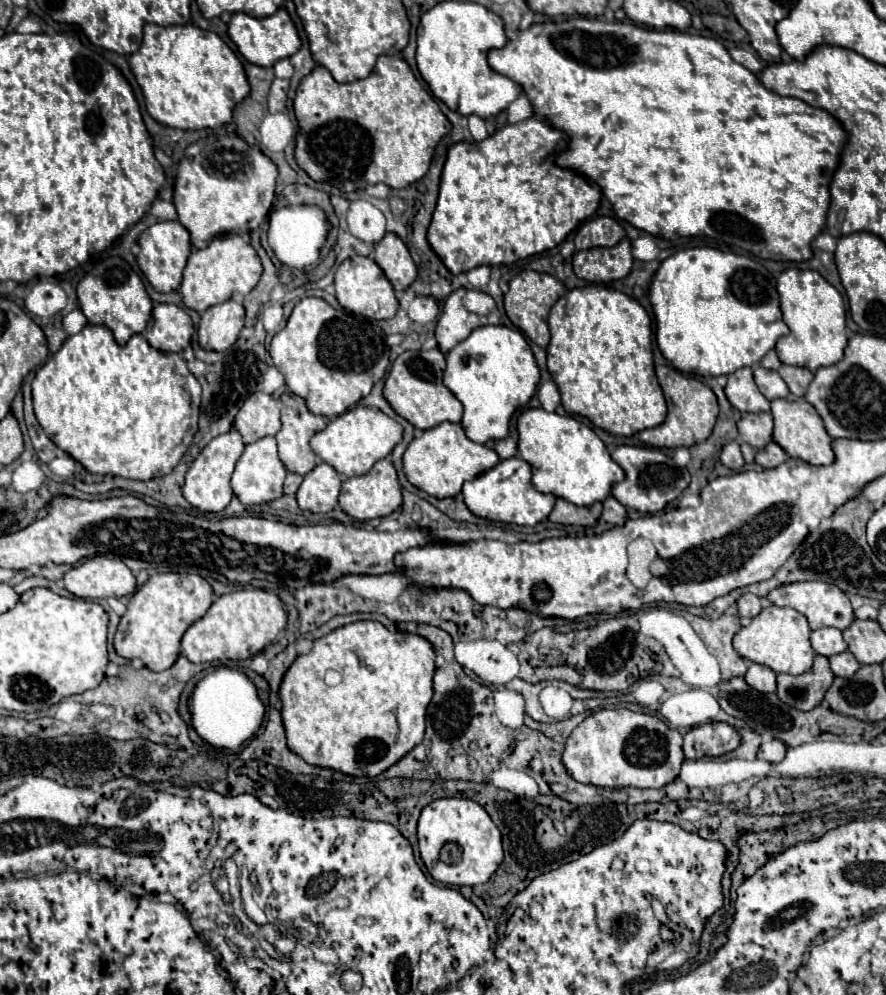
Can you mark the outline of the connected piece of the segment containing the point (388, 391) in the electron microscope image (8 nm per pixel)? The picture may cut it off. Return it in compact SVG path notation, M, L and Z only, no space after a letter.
M420 350L420 352L404 352L400 354L386 378L384 384L384 398L394 408L394 412L406 418L414 428L428 430L442 422L460 422L462 420L462 404L456 396L442 384L442 372L446 368L444 354L434 350Z

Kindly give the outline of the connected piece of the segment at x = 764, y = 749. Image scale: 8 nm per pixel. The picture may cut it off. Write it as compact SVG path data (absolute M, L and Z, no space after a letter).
M768 740L768 742L762 742L760 750L758 750L758 758L760 760L766 760L770 764L778 764L782 758L784 758L784 750L786 750L786 744L780 742L780 740Z

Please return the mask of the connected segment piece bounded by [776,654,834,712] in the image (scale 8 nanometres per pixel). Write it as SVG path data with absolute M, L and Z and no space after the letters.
M818 654L814 658L814 666L808 672L800 674L800 676L778 674L776 676L776 682L778 682L776 694L784 704L808 712L822 702L832 680L834 680L834 674L828 666L828 658Z

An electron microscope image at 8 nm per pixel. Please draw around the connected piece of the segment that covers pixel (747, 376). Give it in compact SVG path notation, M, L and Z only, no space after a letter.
M748 366L728 374L728 384L724 386L724 394L730 400L730 404L740 412L768 412L770 410L770 402L760 394L760 390L752 378L752 368L748 368Z

